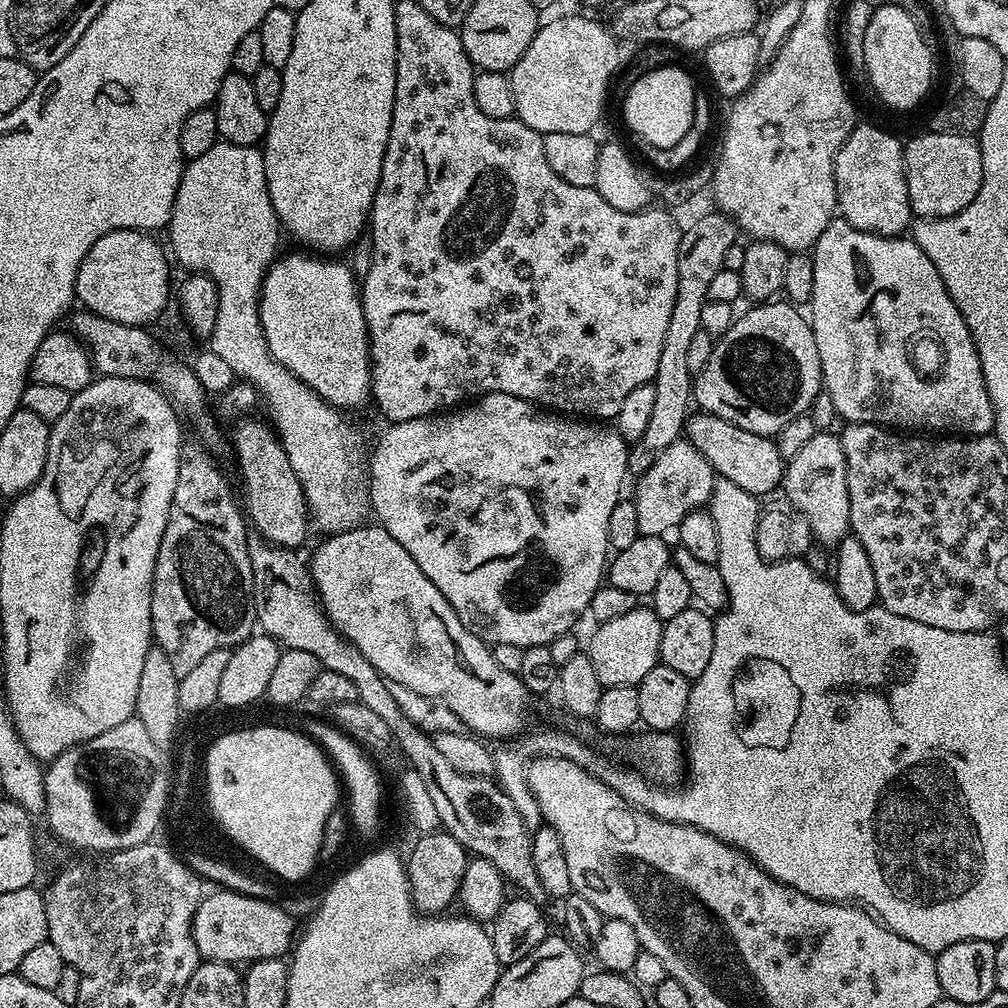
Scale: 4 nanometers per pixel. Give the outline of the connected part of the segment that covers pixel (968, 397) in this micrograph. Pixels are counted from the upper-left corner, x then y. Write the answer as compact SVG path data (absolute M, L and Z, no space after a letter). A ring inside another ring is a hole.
M833 218L826 226L826 230L822 230L822 234L816 240L810 255L814 266L810 323L818 346L818 358L824 368L827 380L826 389L833 396L833 402L836 403L836 411L841 421L844 419L844 422L854 424L895 426L900 430L920 428L923 424L953 424L956 427L953 429L956 430L976 430L985 423L985 401L981 392L980 375L976 373L976 363L972 360L972 351L968 348L968 340L964 336L964 331L960 329L960 323L946 298L946 294L942 294L942 290L934 278L934 270L930 270L930 266L926 262L922 250L918 250L915 240L905 238L903 235L878 236L875 232L863 232L843 218ZM848 399L869 400L876 408L852 408Z

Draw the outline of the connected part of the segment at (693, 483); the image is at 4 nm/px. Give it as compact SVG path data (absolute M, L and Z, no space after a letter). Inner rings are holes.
M686 438L675 440L670 446L666 446L666 450L662 450L662 454L658 454L656 461L635 481L634 499L638 510L638 530L641 536L664 536L671 528L672 531L679 529L686 513L703 509L707 505L708 499L712 497L712 487L717 478L707 458Z

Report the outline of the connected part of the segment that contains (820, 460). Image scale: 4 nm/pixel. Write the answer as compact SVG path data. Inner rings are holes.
M817 430L810 438L810 442L806 442L806 446L802 446L802 450L798 450L798 454L794 454L794 458L787 461L782 481L783 495L804 516L815 543L817 545L819 543L829 544L829 546L839 544L850 532L850 498L846 482L846 458L840 445L839 435L831 436L832 434L828 430Z

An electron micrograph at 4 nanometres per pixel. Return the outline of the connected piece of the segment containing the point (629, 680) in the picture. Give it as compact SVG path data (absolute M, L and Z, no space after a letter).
M637 606L626 614L618 614L618 618L597 623L595 627L592 641L586 644L586 655L594 662L594 674L598 674L598 682L604 688L640 684L642 678L660 663L664 625L651 606Z

